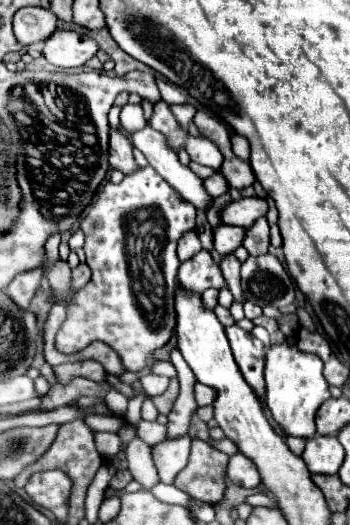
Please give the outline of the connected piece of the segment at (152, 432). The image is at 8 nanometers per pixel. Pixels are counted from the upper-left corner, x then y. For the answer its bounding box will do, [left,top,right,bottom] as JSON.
[137,420,165,446]

